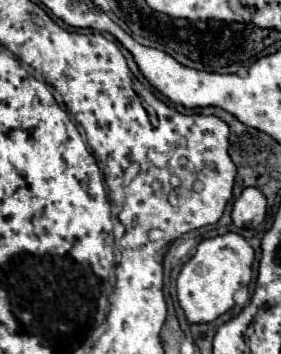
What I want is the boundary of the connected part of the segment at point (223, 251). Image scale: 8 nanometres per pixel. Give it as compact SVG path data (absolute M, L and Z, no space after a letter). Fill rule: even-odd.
M227 232L223 236L207 238L197 246L193 258L181 268L177 284L179 284L179 304L189 322L213 322L217 316L227 312L235 302L233 296L239 288L245 288L251 282L251 264L255 252L249 242L235 232Z

